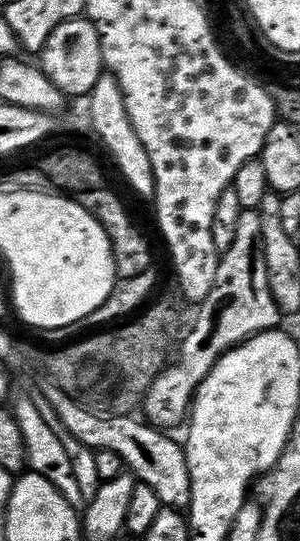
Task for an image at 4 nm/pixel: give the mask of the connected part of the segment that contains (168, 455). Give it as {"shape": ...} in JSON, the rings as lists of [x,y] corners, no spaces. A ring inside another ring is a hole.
{"shape":[[[49,383],[42,390],[55,409],[57,417],[66,427],[72,437],[92,450],[110,449],[119,458],[123,459],[128,472],[132,473],[138,482],[147,485],[155,491],[161,503],[167,507],[186,508],[190,499],[190,475],[187,471],[186,455],[182,444],[170,437],[170,434],[157,429],[142,420],[133,419],[130,414],[107,417],[97,417],[64,393],[60,386]]]}

